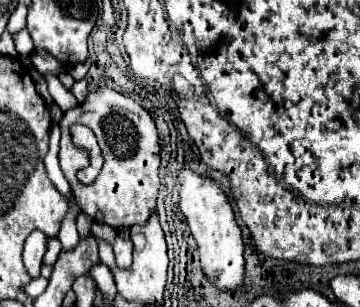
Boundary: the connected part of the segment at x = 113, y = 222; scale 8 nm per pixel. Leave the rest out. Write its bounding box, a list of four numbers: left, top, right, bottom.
[59,91,160,229]

